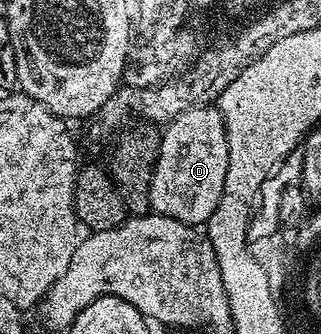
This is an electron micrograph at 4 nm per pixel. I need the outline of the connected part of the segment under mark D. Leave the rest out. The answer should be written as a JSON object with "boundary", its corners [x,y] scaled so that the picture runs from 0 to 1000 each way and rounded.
{"boundary":[[[664,311],[595,323],[592,332],[561,335],[530,365],[511,368],[489,488],[464,539],[461,614],[480,641],[505,641],[523,653],[579,665],[592,683],[636,680],[688,605],[704,530],[707,395],[685,326]]]}

